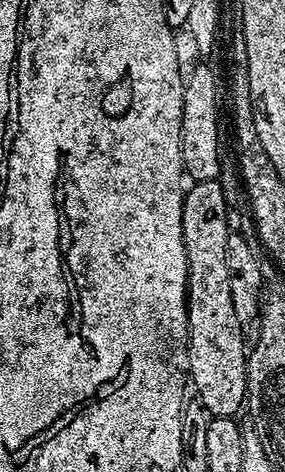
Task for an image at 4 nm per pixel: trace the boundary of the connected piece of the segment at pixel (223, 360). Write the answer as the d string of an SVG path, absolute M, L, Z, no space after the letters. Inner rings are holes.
M217 179L199 180L184 192L183 201L183 241L187 253L189 285L187 306L189 308L189 365L187 368L191 387L197 390L196 398L213 417L233 417L237 410L247 403L247 339L246 332L235 317L234 302L231 301L230 282L227 277L227 239L229 226L229 203L225 191Z

